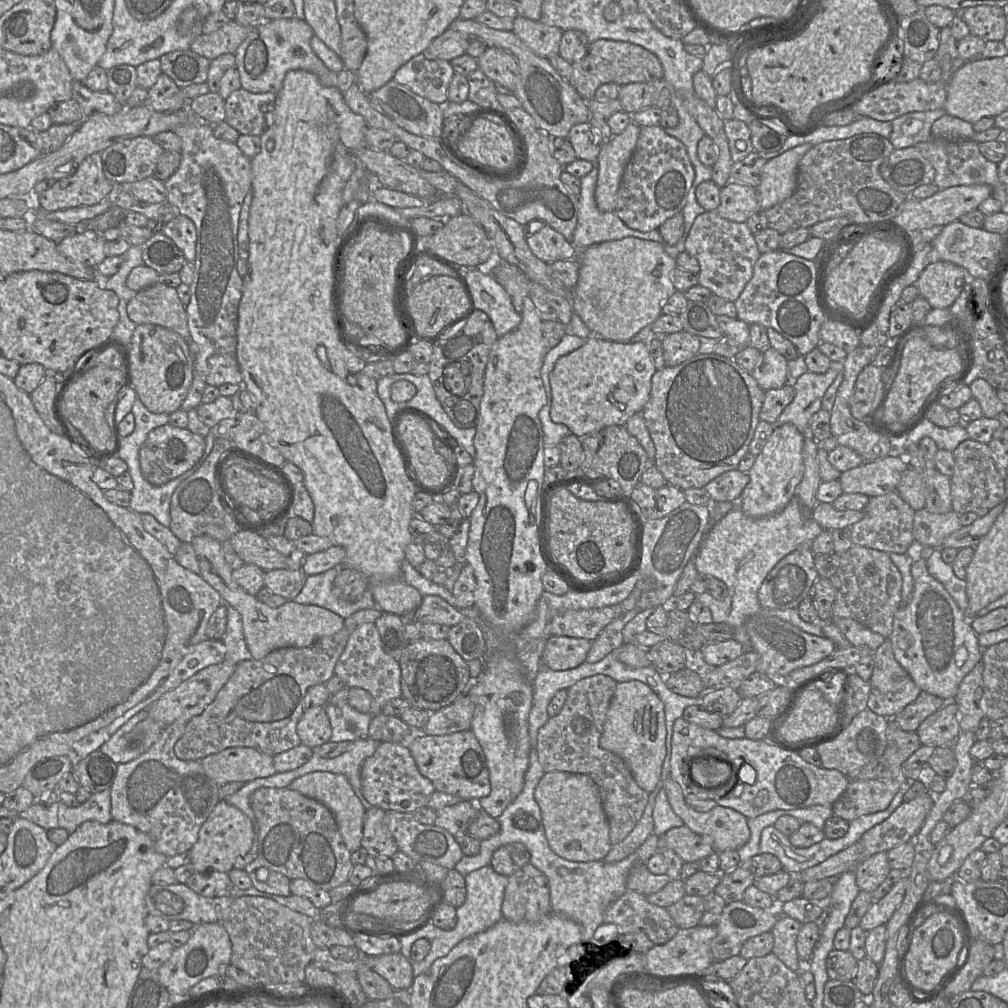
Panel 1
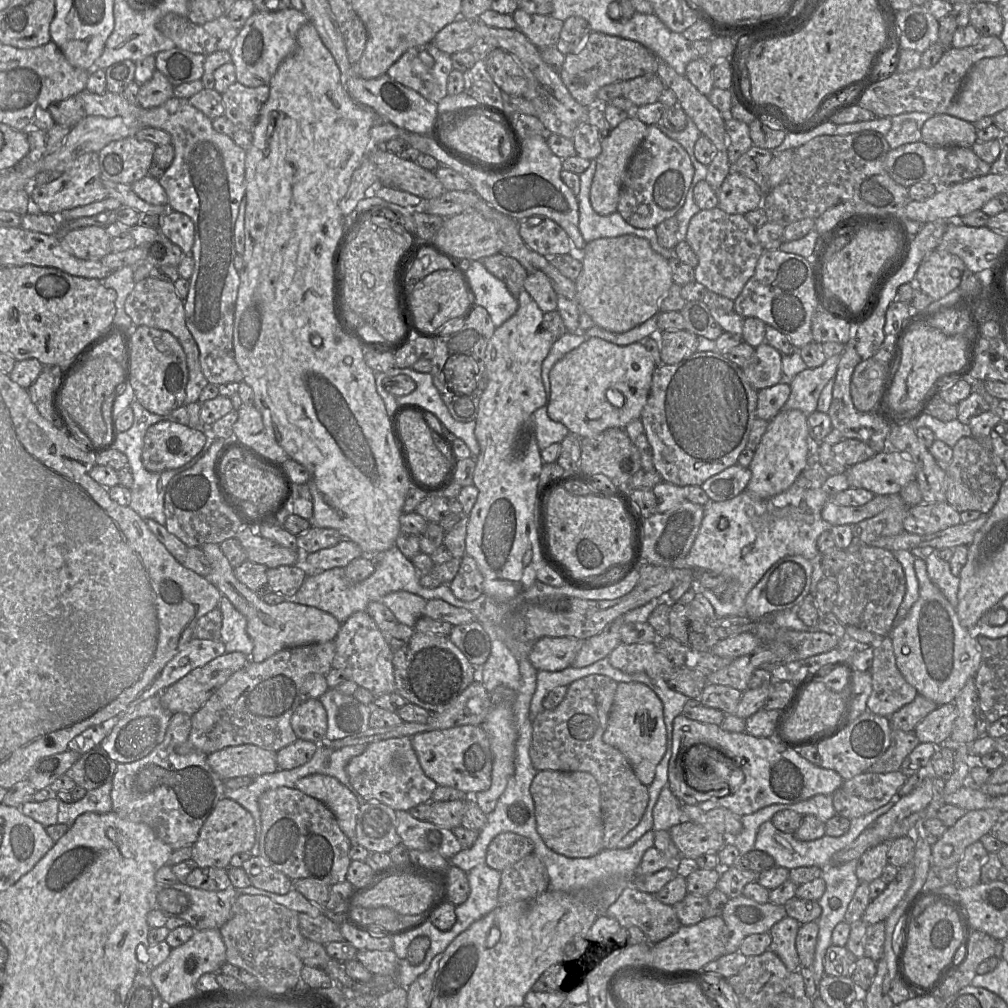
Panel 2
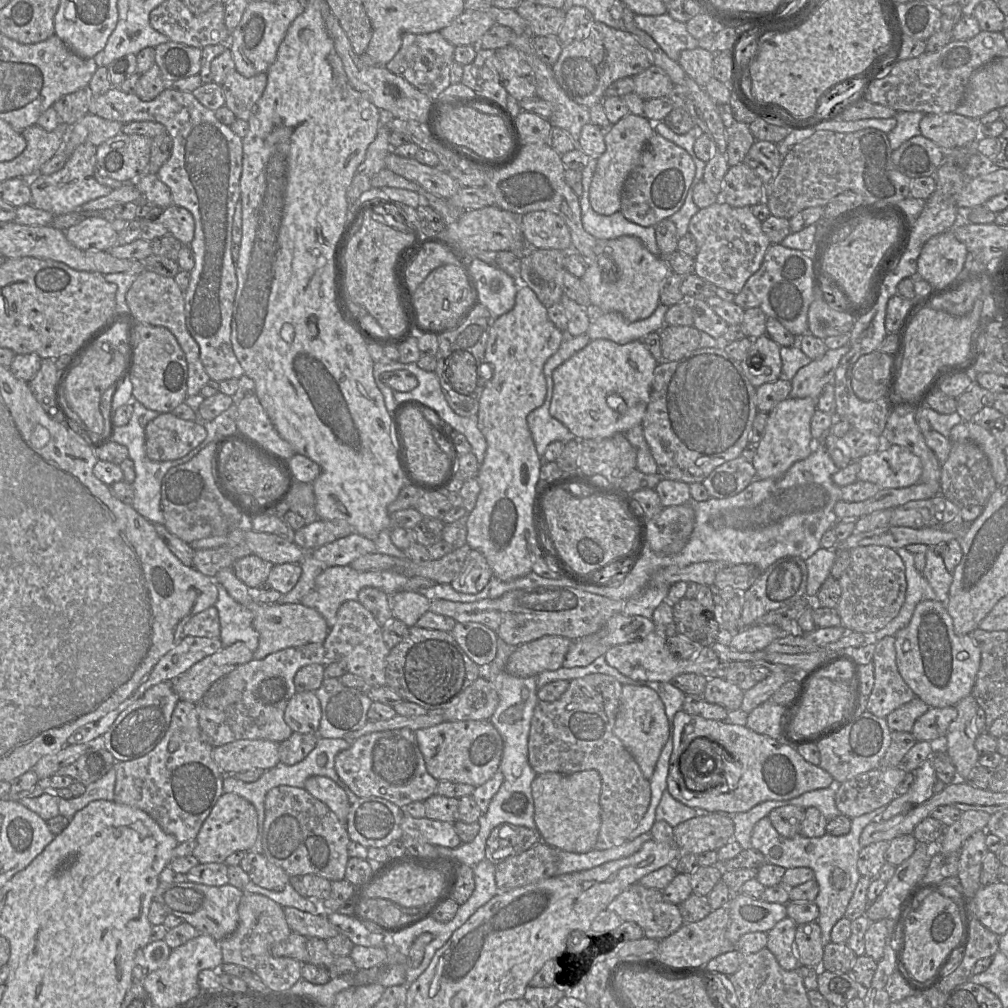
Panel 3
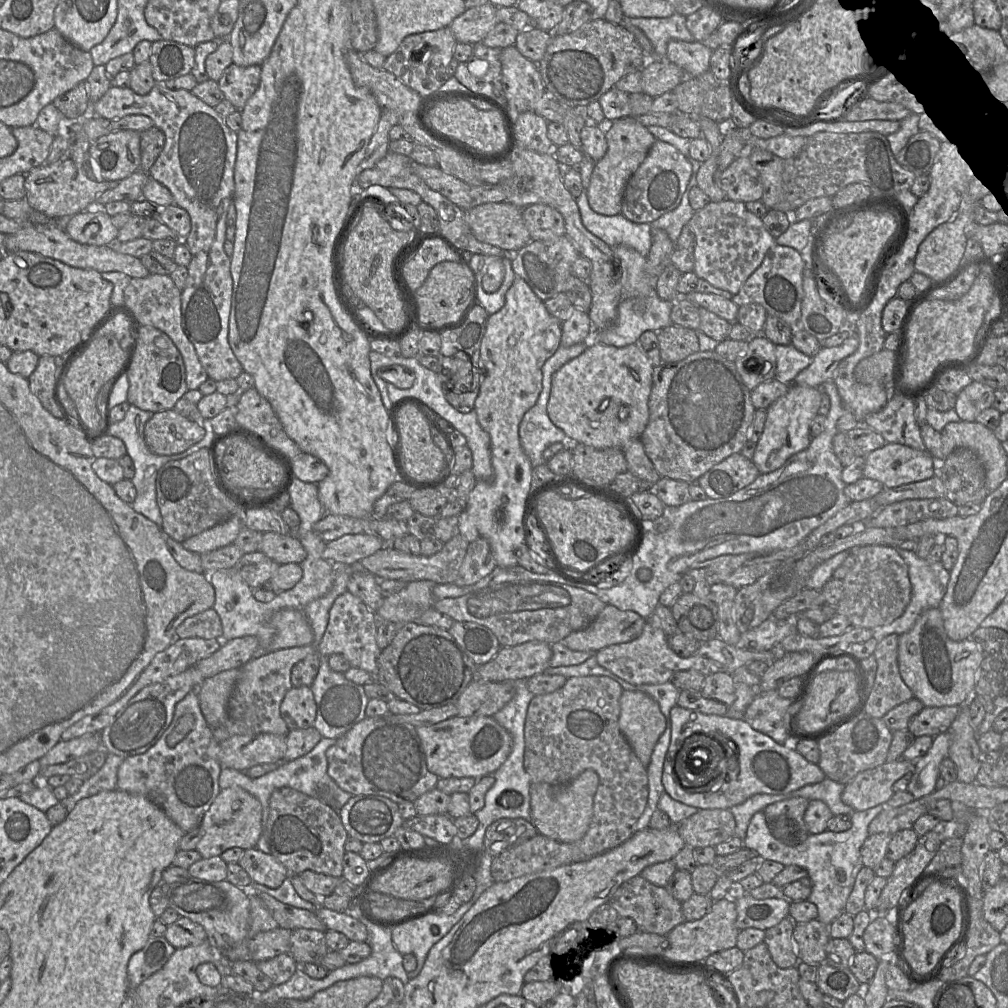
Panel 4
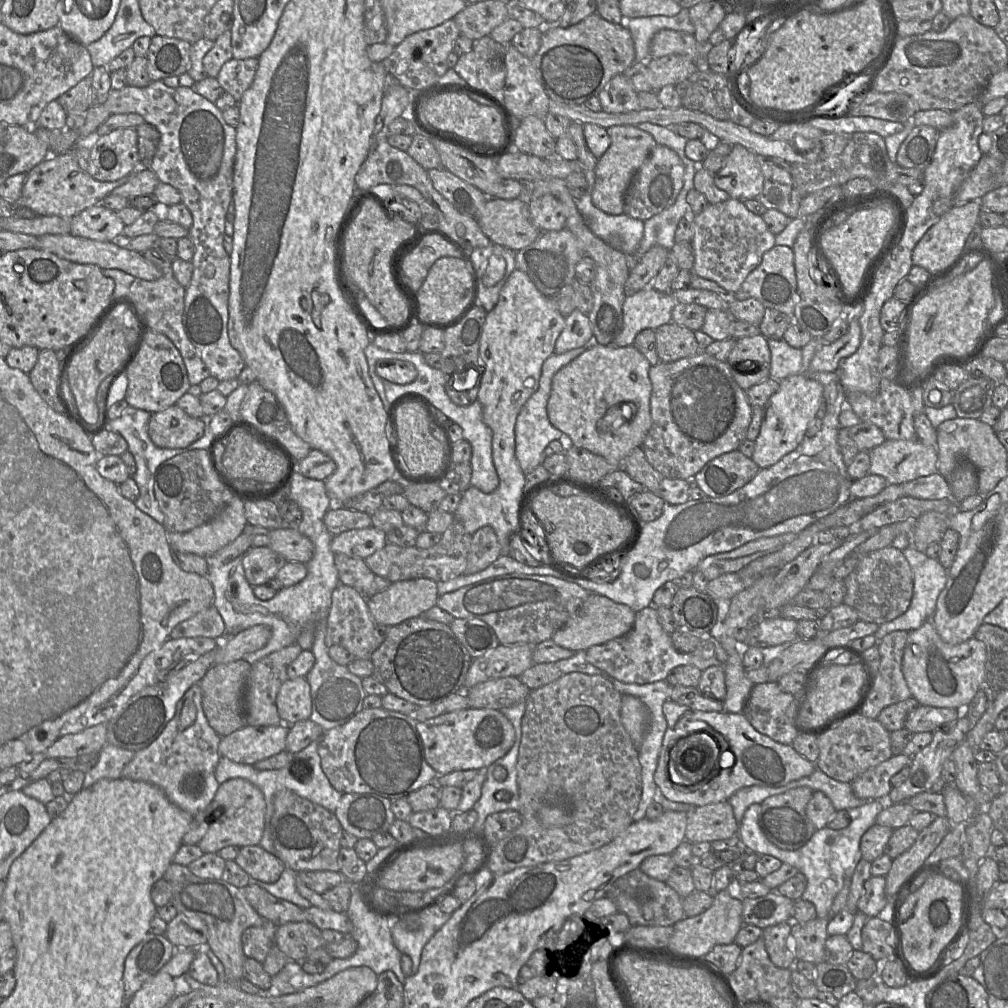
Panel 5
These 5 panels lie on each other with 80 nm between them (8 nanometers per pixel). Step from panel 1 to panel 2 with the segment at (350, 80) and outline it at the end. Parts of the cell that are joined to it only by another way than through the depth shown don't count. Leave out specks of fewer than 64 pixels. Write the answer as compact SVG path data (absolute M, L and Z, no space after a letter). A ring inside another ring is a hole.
M293 7L274 13L255 11L239 29L229 50L237 81L247 87L268 85L281 62L294 51L297 32L308 21L304 11Z

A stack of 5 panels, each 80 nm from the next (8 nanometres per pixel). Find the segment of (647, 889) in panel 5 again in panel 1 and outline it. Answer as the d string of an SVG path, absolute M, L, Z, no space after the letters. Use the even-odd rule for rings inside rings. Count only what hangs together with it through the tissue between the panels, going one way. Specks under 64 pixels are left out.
M629 889L606 909L604 922L617 925L620 934L643 932L654 945L665 944L679 930L667 908L652 904L645 895Z

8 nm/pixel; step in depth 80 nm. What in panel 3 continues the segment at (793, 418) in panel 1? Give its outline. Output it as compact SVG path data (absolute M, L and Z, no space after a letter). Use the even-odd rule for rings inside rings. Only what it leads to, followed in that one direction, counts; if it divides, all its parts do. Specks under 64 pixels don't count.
M850 343L838 349L828 349L822 358L812 360L807 366L799 369L791 381L790 397L808 397L816 401L828 383L834 385L836 369L849 350Z

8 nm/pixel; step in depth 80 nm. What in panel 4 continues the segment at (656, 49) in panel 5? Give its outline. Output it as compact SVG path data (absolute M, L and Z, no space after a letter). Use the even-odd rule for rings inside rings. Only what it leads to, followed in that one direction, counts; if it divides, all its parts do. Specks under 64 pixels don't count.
M672 40L667 45L666 57L679 66L687 76L699 77L709 70L712 52L702 42Z

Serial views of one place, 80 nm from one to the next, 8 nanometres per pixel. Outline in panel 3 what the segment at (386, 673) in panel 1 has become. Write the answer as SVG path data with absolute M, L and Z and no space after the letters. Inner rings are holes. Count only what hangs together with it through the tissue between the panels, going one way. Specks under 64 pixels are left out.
M357 600L346 601L339 607L336 622L330 628L323 646L324 665L344 663L348 672L362 678L368 687L386 686L386 658L390 649L384 643L382 628L374 616Z

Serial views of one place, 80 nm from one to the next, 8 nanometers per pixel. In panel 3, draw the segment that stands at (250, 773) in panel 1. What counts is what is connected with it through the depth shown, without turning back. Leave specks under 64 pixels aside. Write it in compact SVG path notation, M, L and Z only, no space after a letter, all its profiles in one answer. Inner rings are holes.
M237 740L215 747L212 757L220 771L236 774L254 769L270 770L280 763L280 743L269 740Z

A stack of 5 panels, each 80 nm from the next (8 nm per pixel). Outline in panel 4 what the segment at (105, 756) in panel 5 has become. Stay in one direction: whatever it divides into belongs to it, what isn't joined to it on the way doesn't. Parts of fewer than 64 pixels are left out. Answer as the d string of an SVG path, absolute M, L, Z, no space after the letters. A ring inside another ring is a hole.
M108 753L102 768L89 779L85 780L79 791L74 795L69 795L63 800L59 800L70 812L78 801L96 795L101 791L116 790L118 781L118 769L123 757Z

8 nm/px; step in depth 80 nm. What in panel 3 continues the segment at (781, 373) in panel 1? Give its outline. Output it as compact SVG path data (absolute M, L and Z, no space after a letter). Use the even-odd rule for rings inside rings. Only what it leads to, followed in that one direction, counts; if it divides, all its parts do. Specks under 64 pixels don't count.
M764 334L752 340L752 345L740 364L755 388L774 382L780 379L782 369L780 346Z

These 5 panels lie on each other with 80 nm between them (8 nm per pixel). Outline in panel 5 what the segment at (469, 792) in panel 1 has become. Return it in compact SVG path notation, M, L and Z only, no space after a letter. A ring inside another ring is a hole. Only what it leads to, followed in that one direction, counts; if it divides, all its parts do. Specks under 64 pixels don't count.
M466 708L417 723L428 764L438 775L487 768L511 749L515 730L500 710Z

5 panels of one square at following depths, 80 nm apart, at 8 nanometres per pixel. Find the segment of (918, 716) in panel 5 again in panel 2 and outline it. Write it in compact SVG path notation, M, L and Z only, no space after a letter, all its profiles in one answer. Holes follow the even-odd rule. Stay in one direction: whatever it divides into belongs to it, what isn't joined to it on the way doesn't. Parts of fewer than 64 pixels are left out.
M953 702L939 705L917 724L914 734L922 743L945 745L949 742L956 717L957 707Z

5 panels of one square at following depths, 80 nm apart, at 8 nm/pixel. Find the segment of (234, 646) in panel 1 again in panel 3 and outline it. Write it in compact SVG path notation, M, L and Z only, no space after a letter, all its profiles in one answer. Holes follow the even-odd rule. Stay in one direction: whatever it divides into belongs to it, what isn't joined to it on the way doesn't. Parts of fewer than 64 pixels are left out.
M217 583L218 599L215 607L220 619L220 640L223 647L237 641L244 642L252 651L259 645L259 633L253 626L254 615L238 603L225 589Z

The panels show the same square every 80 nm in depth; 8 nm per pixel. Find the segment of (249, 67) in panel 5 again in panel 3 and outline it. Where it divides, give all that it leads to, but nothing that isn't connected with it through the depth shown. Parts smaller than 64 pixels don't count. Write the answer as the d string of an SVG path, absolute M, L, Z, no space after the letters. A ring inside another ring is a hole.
M235 69L226 76L221 86L225 105L236 118L248 121L265 90L266 84L266 73L259 73L247 78Z

